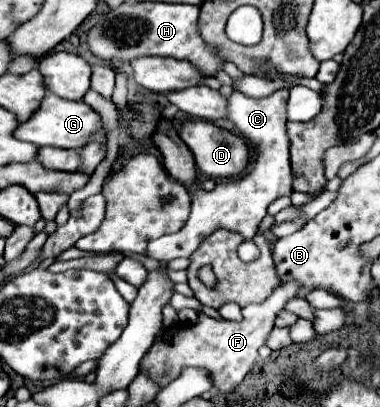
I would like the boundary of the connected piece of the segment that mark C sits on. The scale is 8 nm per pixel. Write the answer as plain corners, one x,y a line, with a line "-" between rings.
277,89
275,93
253,99
241,91
233,91
229,97
229,119
235,123
237,133
245,137
253,149
255,163
249,165
249,173
235,179
223,179
209,193
193,193
193,207
185,227
173,235
163,235
147,245
147,257
157,261
171,261
177,257
191,257
199,243
217,229
229,229
251,239
257,233
261,219
267,215
269,203
281,195
289,195
291,189
291,165
289,165
289,137
287,137
287,99
289,89

